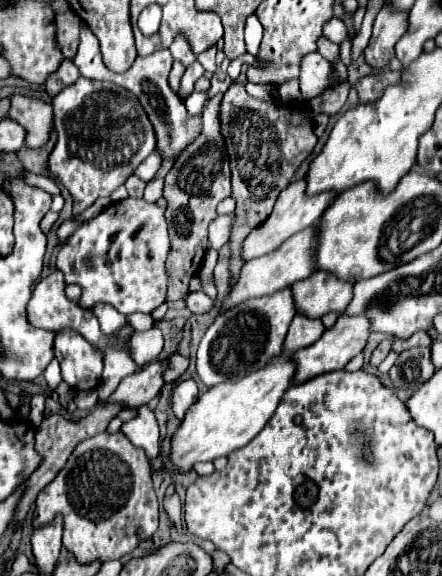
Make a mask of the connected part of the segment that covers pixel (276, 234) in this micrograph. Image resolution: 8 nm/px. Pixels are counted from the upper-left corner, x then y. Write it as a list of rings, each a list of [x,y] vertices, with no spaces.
[[[298,179],[294,183],[290,183],[276,199],[276,205],[274,205],[274,211],[272,215],[260,225],[256,227],[244,241],[244,247],[242,247],[242,257],[244,261],[250,261],[254,257],[262,257],[270,251],[274,251],[280,243],[284,243],[288,237],[292,237],[294,233],[310,227],[310,225],[316,225],[322,217],[322,213],[328,209],[328,205],[334,201],[334,193],[318,193],[314,197],[306,197],[306,179]]]

